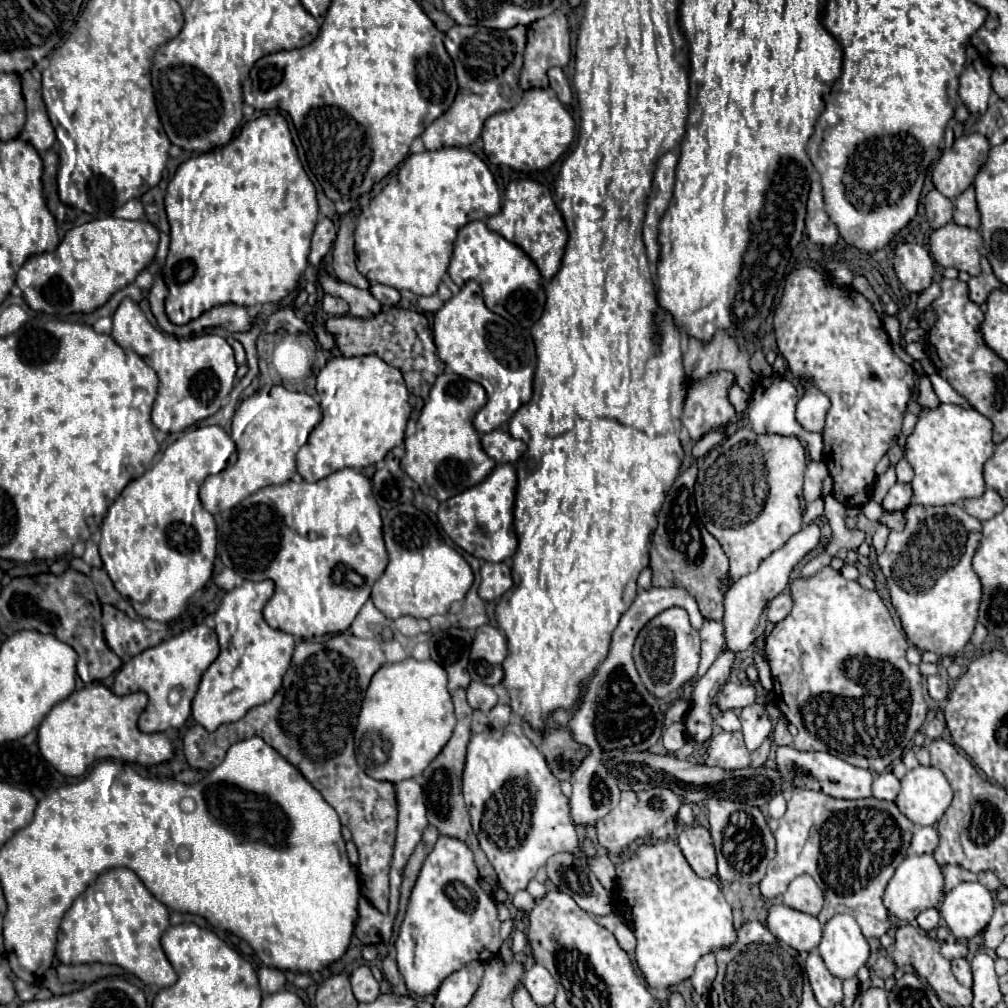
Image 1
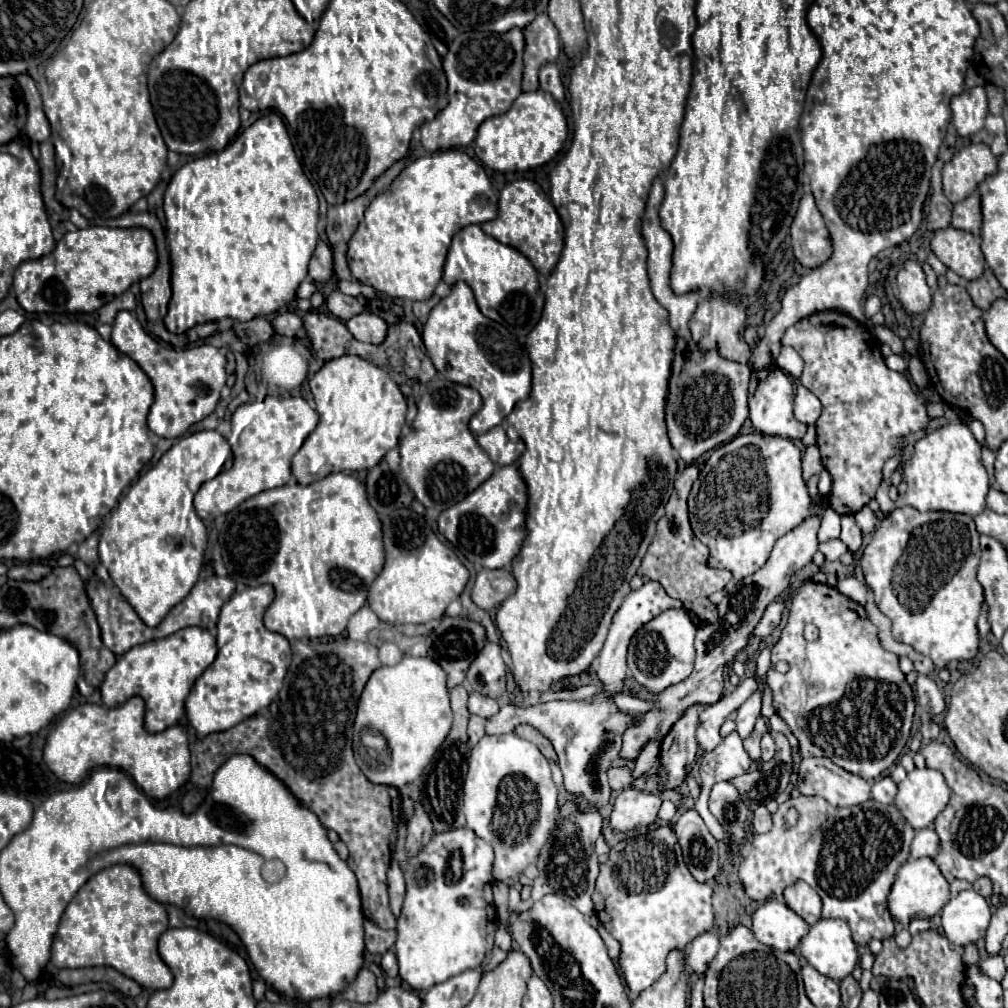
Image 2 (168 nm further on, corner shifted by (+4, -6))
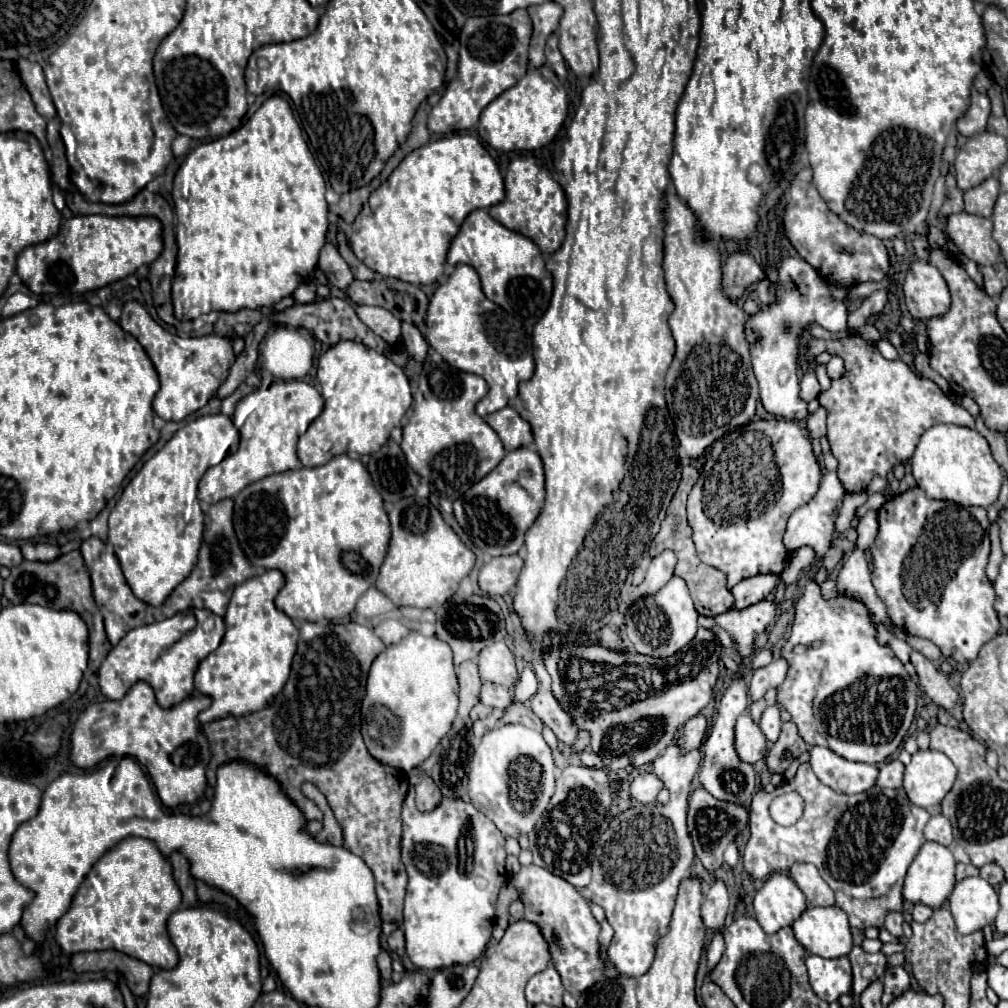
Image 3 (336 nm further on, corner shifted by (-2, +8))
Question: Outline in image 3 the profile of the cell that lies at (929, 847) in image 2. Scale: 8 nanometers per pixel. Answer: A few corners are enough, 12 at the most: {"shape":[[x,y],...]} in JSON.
{"shape":[[933,816],[923,834],[943,846],[951,844],[951,824]]}

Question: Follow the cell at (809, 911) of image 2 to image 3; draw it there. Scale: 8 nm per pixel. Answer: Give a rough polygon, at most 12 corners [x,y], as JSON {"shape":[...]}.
{"shape":[[795,864],[791,878],[807,906],[833,906],[835,894],[813,864]]}

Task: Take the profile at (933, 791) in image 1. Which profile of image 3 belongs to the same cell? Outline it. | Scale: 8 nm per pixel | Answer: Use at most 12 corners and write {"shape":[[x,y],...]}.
{"shape":[[919,750],[905,768],[915,806],[941,804],[957,778],[955,764]]}

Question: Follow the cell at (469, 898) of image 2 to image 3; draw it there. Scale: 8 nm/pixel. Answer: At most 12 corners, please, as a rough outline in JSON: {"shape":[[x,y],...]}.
{"shape":[[403,802],[403,932],[421,970],[471,964],[507,882],[471,802]]}

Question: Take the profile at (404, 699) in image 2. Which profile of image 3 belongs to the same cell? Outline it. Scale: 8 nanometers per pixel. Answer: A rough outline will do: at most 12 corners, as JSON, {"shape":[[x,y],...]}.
{"shape":[[409,632],[369,670],[369,754],[409,772],[451,730],[451,648]]}

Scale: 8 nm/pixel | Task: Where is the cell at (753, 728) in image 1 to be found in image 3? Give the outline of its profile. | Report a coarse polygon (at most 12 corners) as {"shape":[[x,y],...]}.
{"shape":[[777,656],[769,666],[753,672],[751,700],[763,698],[771,686],[779,686],[789,662]]}

